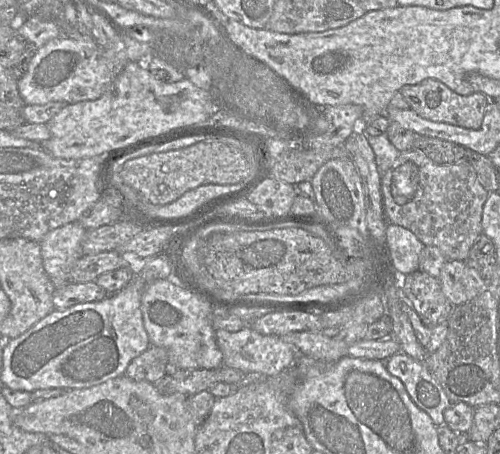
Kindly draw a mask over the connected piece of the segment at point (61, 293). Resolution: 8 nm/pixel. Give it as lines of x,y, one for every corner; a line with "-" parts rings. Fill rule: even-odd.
95,281
67,284
54,290
52,299
56,310
66,310
74,305
97,302
107,298
108,293

